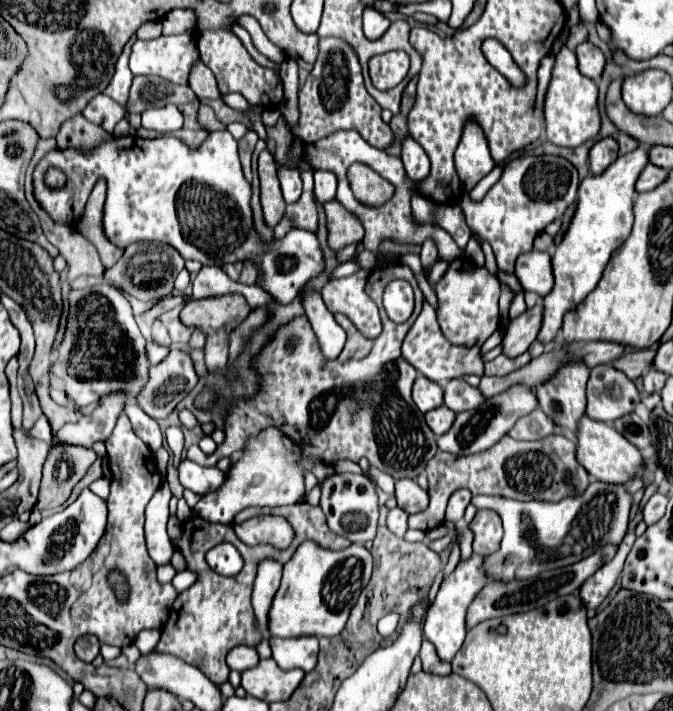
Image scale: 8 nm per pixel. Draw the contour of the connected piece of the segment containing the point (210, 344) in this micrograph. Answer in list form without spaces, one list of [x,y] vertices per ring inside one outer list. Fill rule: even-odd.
[[[213,296],[213,298],[205,298],[205,300],[187,300],[187,304],[183,306],[179,320],[185,326],[193,326],[203,330],[203,334],[207,336],[205,340],[205,362],[207,362],[207,370],[223,370],[227,364],[227,356],[229,356],[229,334],[233,332],[235,326],[239,326],[247,314],[251,312],[249,304],[245,302],[243,296]]]

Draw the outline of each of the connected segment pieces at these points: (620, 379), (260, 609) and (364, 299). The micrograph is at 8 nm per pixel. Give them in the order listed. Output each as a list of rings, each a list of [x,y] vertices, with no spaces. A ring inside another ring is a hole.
[[[611,364],[591,368],[585,410],[591,420],[613,424],[617,418],[631,414],[637,404],[639,392],[623,372],[617,372]]]
[[[273,558],[261,560],[257,568],[257,578],[255,578],[255,590],[253,590],[253,610],[259,620],[259,630],[265,638],[269,638],[267,632],[267,614],[271,608],[271,600],[279,588],[281,582],[281,564]]]
[[[359,270],[341,280],[331,280],[325,284],[325,304],[329,312],[345,314],[363,336],[375,338],[381,334],[383,326],[375,302],[365,292],[365,284],[365,270]]]

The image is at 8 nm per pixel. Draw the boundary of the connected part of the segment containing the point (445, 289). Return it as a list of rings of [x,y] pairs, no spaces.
[[[459,256],[449,262],[447,272],[437,282],[439,324],[447,340],[455,346],[483,346],[483,342],[499,328],[499,296],[501,282],[487,268],[479,268],[469,258]]]

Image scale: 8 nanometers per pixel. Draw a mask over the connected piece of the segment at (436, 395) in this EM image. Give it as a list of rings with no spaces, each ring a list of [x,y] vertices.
[[[417,376],[413,384],[413,400],[421,412],[429,412],[443,404],[443,388],[425,376]]]

